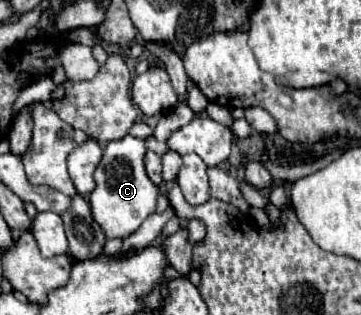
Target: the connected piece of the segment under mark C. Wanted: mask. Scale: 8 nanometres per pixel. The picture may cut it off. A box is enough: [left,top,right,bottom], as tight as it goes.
[88,136,158,238]

